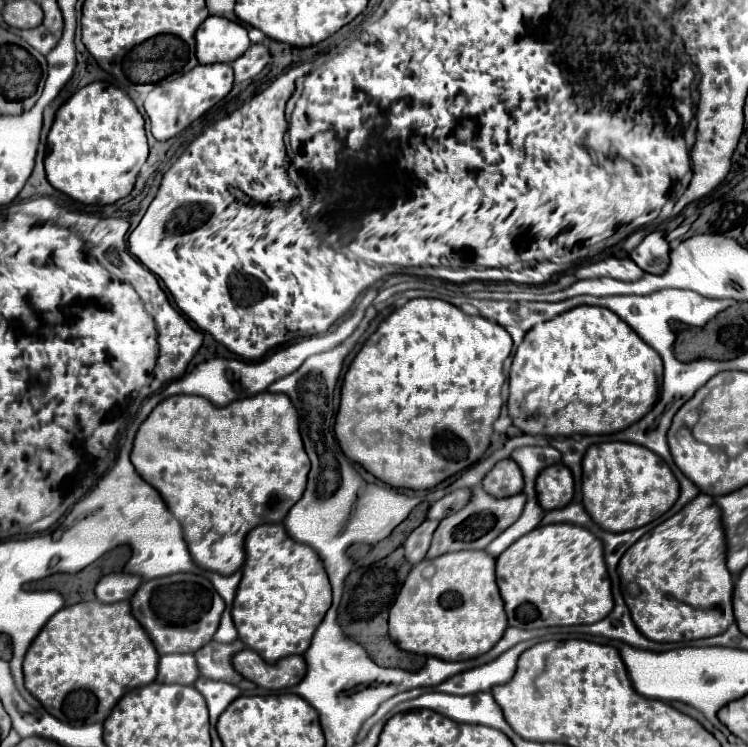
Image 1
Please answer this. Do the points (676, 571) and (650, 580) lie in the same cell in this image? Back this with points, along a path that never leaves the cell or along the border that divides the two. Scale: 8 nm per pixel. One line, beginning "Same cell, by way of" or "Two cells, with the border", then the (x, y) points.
Same cell, by way of (678, 581), (665, 588)

